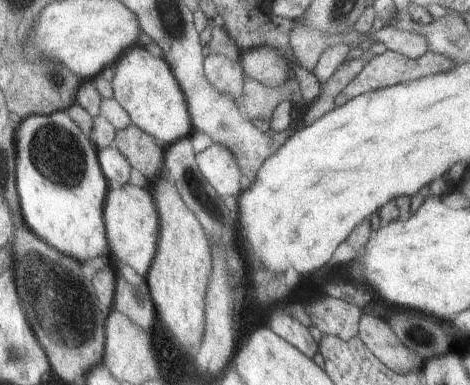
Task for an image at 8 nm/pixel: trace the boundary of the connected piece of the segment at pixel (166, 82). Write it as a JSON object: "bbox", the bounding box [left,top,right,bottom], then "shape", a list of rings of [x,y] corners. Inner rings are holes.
{"bbox":[113,46,193,146],"shape":[[[135,46],[117,62],[113,78],[115,98],[133,118],[133,126],[139,126],[143,132],[161,140],[167,146],[187,138],[193,124],[189,122],[189,106],[185,106],[187,100],[183,98],[185,92],[181,92],[183,88],[177,86],[171,72],[173,70],[169,70],[163,58],[153,58],[143,46]]]}

